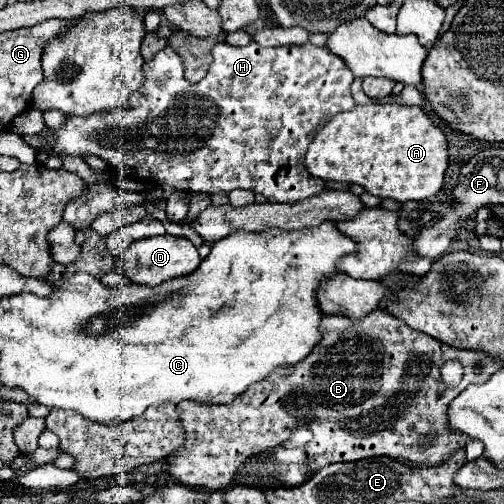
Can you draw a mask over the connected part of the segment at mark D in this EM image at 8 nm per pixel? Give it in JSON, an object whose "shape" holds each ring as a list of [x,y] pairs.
{"shape":[[[175,235],[147,237],[141,241],[135,241],[119,259],[119,267],[123,269],[123,273],[139,285],[159,285],[165,279],[193,273],[199,267],[199,263],[201,263],[201,257],[197,247],[187,237],[175,237]]]}

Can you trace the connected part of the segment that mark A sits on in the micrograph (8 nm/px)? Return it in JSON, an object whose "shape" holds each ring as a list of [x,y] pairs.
{"shape":[[[357,105],[347,113],[333,117],[309,143],[305,165],[313,177],[325,181],[343,181],[365,187],[371,195],[389,197],[399,203],[405,201],[429,201],[433,199],[441,185],[445,171],[449,167],[449,143],[445,133],[423,113],[421,107],[409,105]]]}

